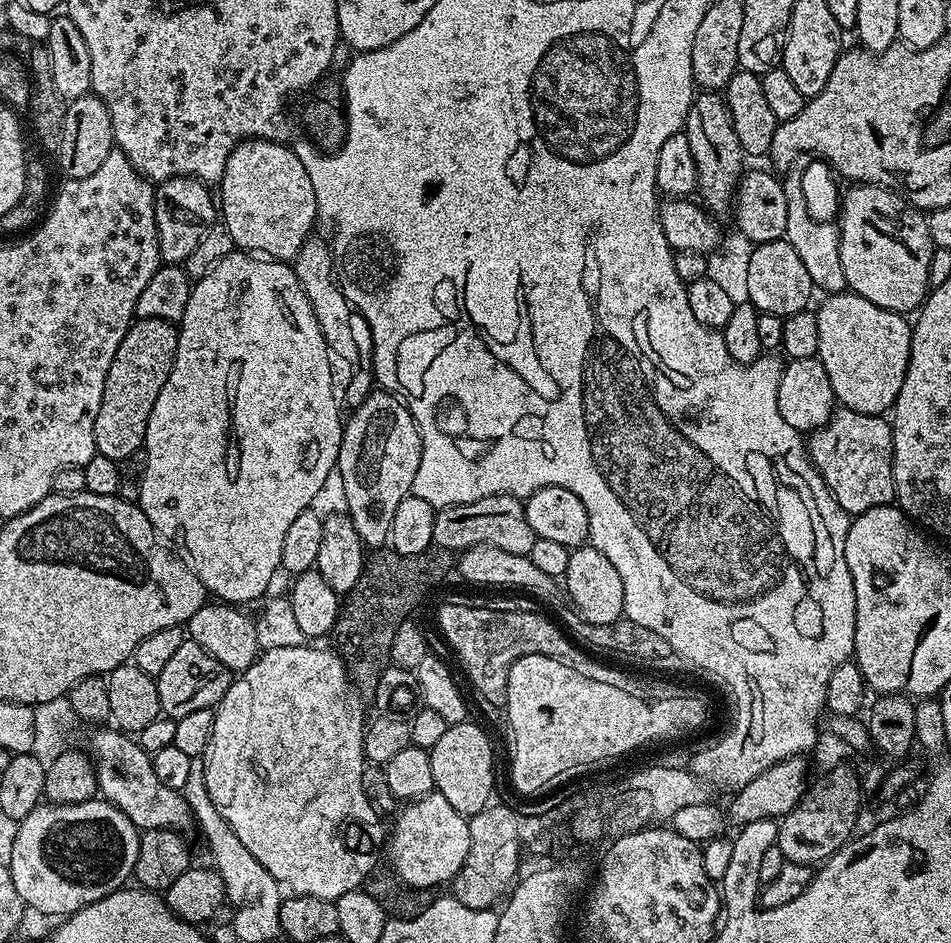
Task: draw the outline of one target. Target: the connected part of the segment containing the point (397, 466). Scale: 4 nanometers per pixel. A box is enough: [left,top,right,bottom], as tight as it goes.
[336,390,422,550]

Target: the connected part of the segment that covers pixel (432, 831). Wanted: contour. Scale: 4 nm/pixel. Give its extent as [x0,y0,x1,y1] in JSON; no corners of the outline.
[386,790,470,889]

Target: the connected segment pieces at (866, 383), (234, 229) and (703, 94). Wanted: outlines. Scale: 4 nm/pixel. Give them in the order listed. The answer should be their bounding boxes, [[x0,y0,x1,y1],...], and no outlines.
[[815,291,912,416],[218,139,319,262],[682,90,746,214]]

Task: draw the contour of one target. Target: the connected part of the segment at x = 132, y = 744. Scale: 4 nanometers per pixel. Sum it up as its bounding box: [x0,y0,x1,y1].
[87,726,194,830]

